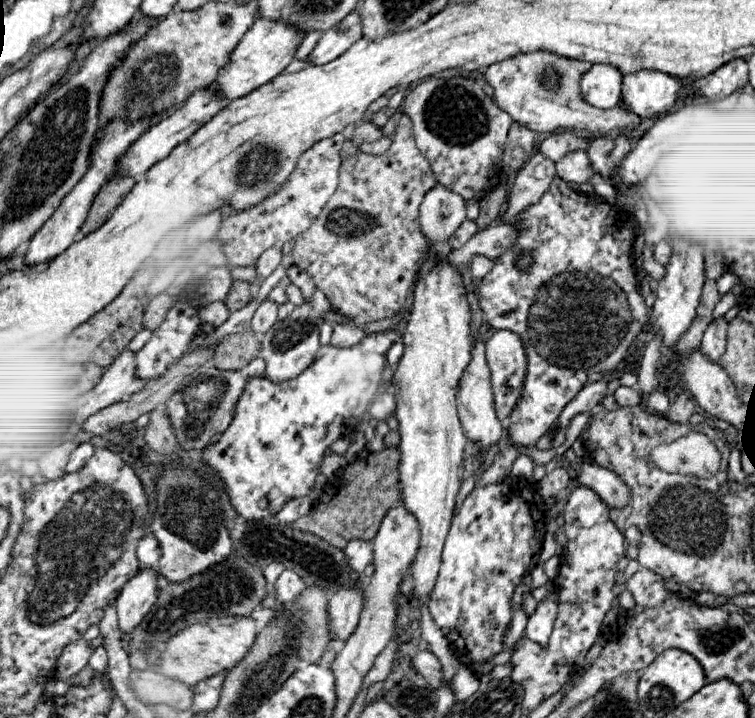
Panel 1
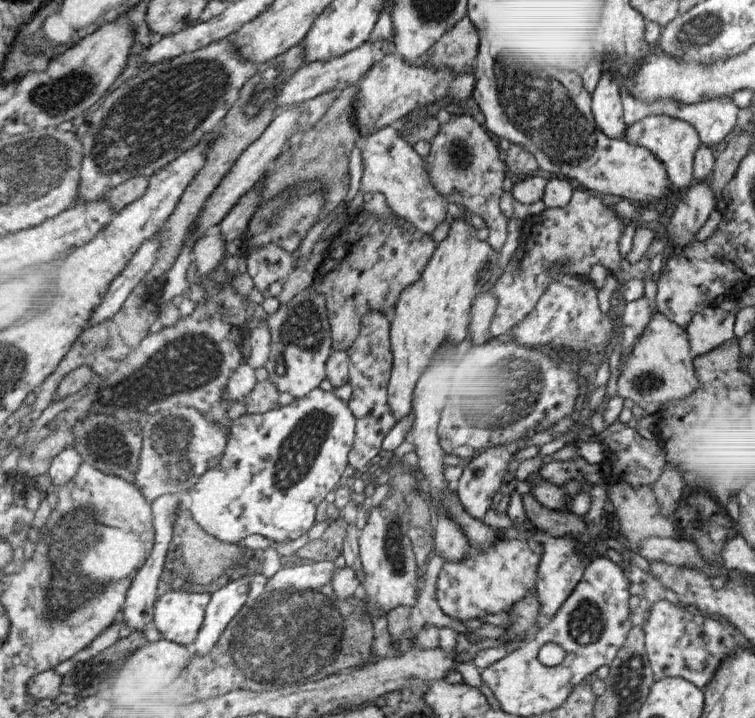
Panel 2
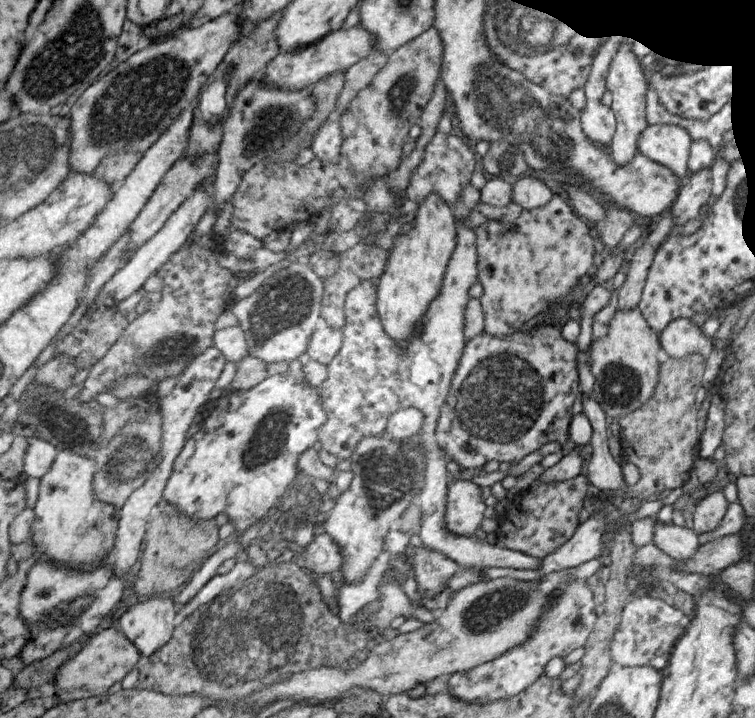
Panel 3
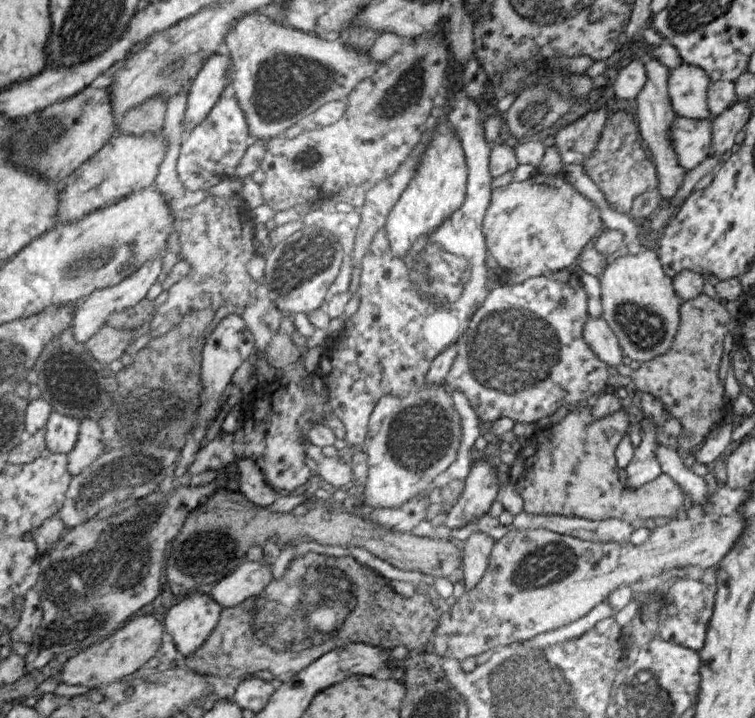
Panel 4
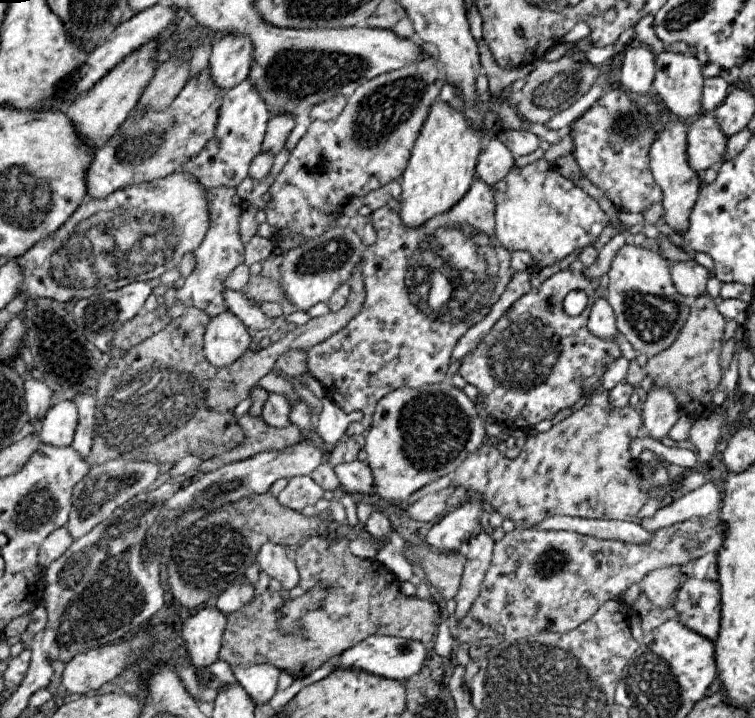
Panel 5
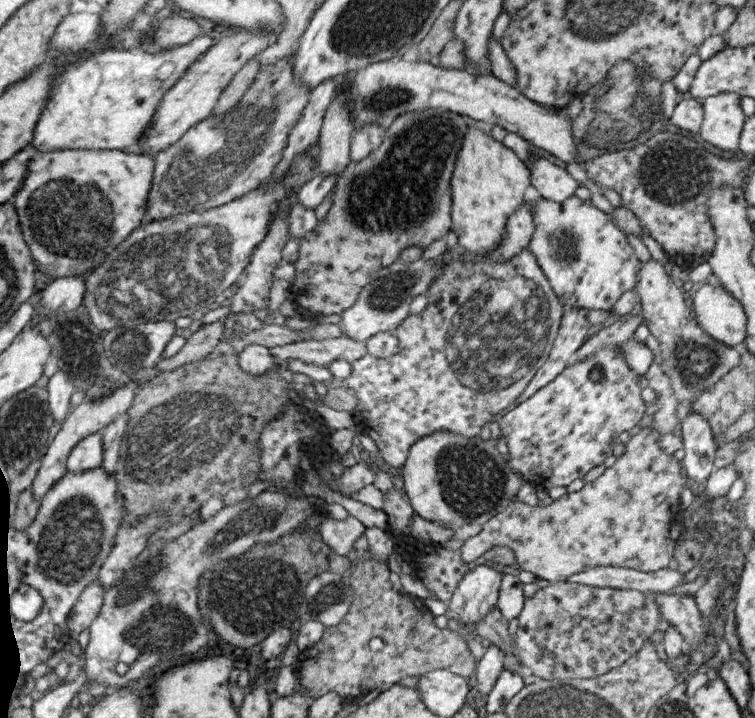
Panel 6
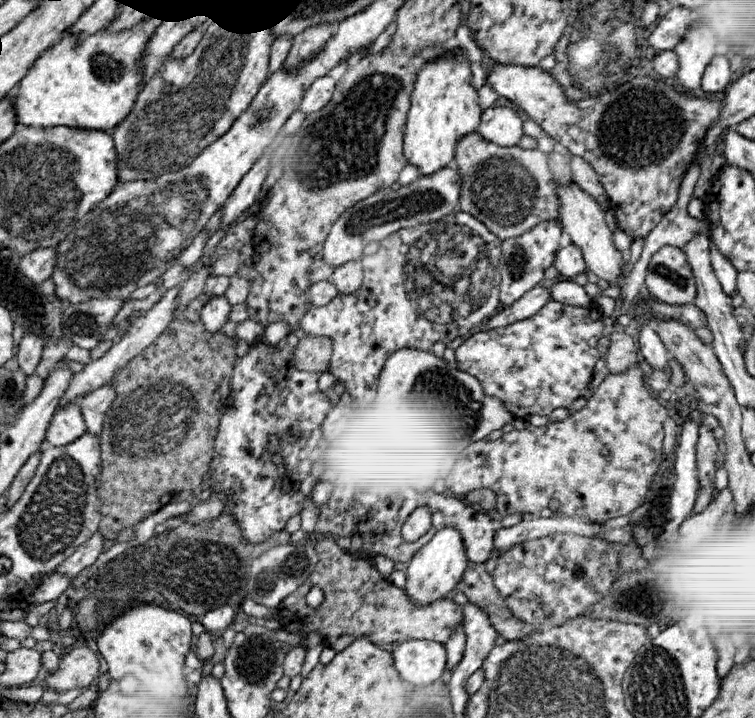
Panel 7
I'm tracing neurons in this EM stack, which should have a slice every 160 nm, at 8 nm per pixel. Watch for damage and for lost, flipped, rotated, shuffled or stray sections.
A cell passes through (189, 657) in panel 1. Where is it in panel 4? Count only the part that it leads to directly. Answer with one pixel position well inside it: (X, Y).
(125, 651)

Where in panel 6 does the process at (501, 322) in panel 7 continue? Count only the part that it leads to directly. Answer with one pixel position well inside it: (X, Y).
(618, 333)

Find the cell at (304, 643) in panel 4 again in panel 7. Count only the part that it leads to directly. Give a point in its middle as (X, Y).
(356, 604)

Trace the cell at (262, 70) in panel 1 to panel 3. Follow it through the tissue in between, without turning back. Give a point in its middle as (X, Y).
(324, 3)

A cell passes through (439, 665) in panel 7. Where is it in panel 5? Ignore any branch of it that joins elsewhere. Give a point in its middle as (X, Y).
(397, 658)

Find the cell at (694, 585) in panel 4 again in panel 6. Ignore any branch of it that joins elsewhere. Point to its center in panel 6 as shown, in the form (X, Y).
(738, 680)

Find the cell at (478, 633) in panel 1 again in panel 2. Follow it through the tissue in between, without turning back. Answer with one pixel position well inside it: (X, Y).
(490, 581)

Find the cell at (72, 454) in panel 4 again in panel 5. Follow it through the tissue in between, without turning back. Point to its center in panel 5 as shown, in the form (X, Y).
(83, 437)

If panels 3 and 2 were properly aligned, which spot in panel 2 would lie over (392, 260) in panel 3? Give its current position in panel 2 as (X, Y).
(413, 261)

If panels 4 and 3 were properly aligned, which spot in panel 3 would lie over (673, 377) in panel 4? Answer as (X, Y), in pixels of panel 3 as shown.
(643, 427)

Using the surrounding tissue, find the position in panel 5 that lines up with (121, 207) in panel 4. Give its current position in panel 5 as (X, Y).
(126, 204)

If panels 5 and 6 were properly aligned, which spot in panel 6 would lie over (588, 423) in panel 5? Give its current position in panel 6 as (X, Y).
(618, 481)

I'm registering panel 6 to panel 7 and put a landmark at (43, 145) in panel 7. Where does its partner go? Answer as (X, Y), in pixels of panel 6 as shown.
(86, 170)

